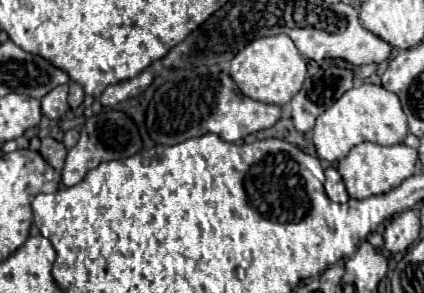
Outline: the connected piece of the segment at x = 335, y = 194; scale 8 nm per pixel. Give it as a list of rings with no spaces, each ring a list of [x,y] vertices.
[[[333,167],[325,169],[325,193],[335,203],[347,203],[349,201],[349,195],[347,195],[347,189],[343,185],[343,179],[337,173],[337,169],[333,169]]]

